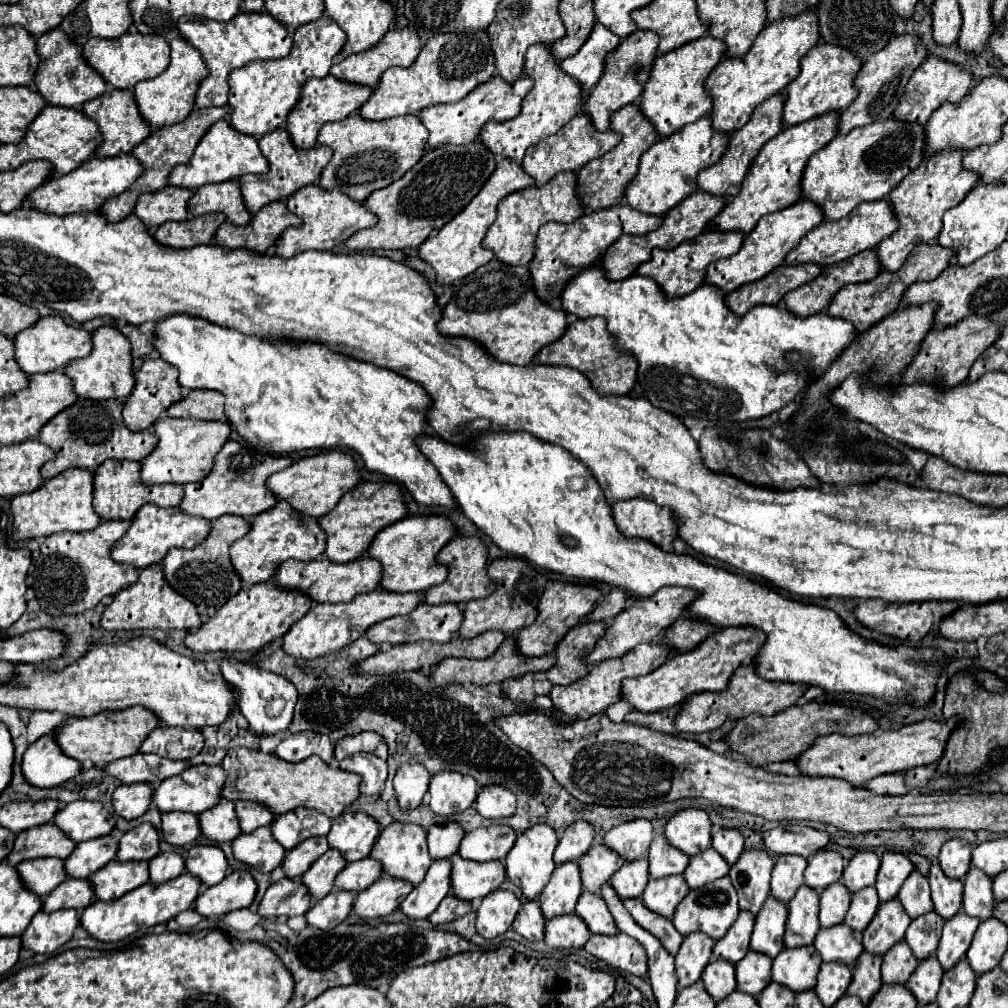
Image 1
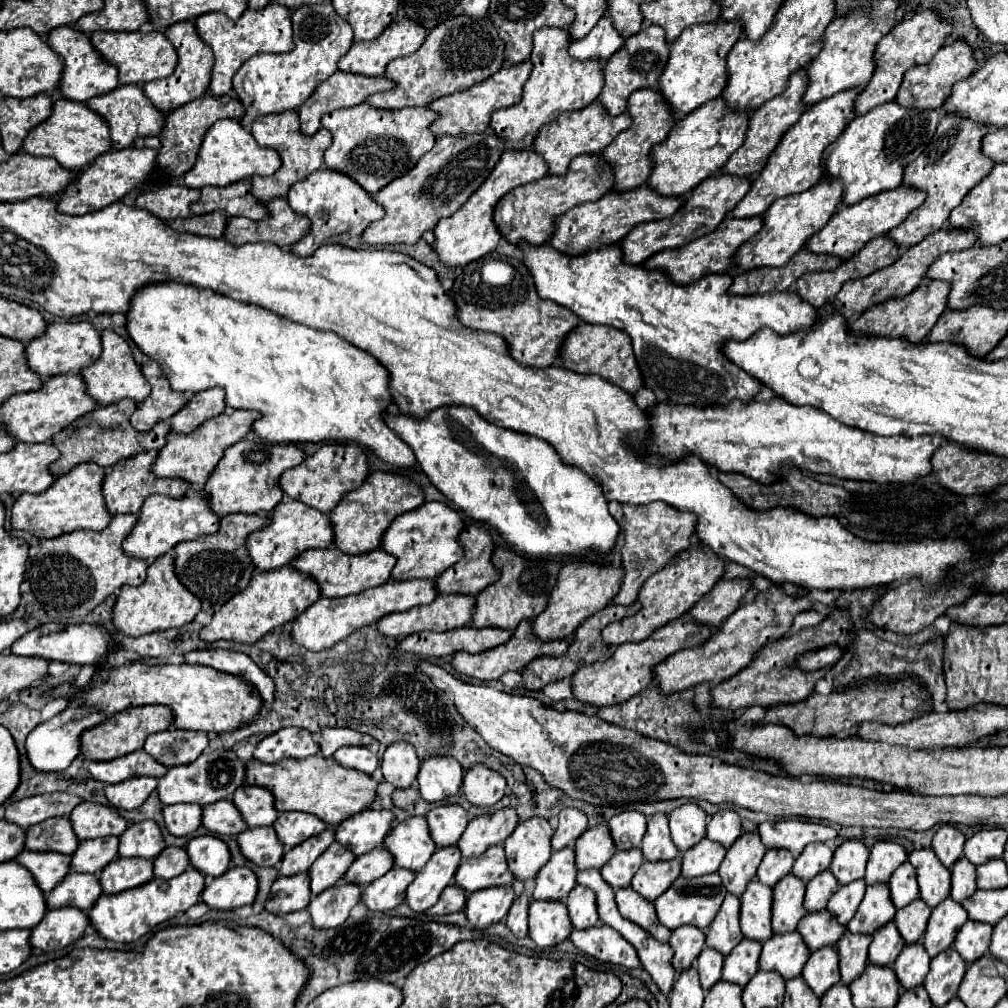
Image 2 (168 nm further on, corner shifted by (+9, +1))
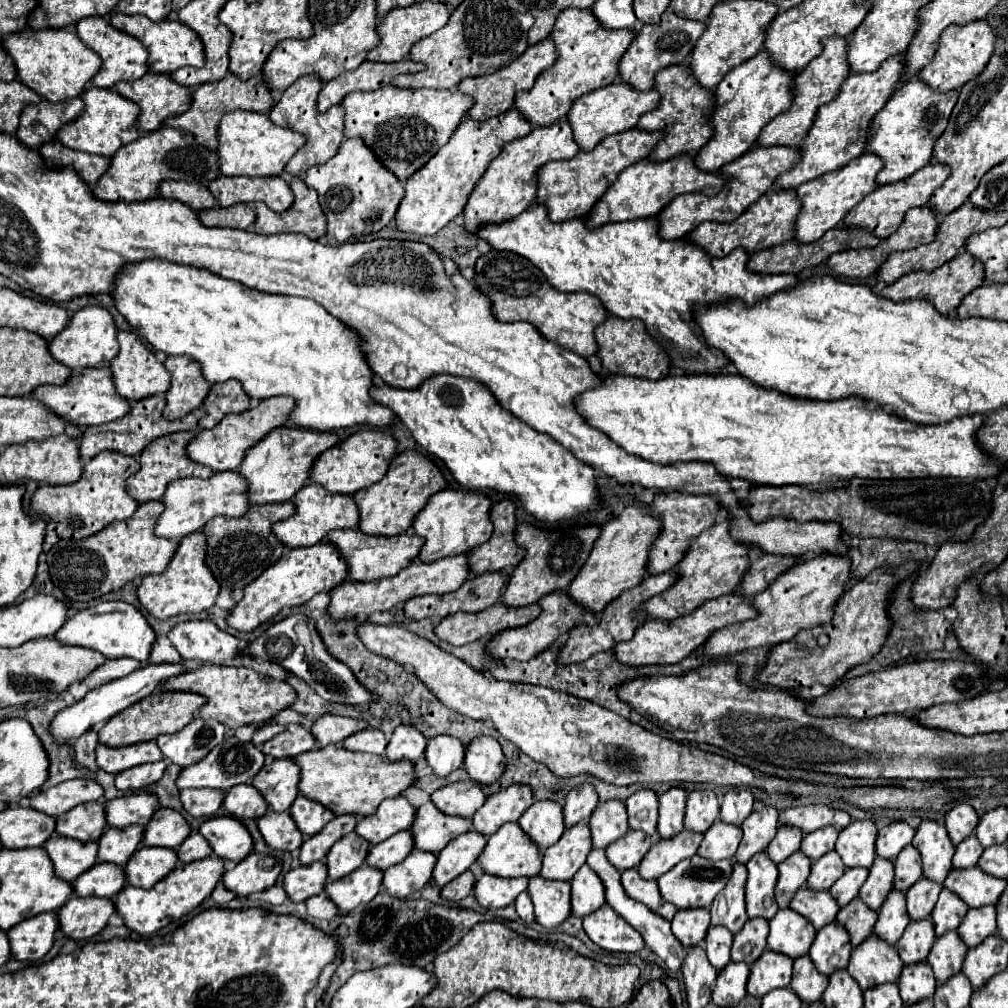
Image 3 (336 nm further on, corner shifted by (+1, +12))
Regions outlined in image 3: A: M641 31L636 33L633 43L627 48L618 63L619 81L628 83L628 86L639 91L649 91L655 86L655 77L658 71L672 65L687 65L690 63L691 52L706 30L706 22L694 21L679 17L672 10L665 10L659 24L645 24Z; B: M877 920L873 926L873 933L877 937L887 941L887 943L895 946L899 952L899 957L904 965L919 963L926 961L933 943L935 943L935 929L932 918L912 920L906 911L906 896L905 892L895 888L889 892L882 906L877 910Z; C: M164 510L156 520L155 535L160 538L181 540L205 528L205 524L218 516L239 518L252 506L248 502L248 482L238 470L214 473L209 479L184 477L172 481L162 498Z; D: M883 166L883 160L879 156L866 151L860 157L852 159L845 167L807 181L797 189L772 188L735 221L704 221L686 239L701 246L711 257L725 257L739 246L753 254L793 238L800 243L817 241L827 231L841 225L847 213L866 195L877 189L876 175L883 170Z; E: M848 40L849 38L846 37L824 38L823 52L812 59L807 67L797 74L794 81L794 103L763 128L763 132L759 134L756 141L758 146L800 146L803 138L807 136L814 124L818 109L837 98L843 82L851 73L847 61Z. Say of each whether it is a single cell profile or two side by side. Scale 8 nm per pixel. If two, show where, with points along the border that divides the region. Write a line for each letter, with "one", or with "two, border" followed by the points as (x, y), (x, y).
A: one
B: two, border (912, 920), (903, 929), (895, 945)
C: one
D: two, border (795, 189), (795, 195), (800, 202), (800, 207), (795, 217), (794, 237)
E: one

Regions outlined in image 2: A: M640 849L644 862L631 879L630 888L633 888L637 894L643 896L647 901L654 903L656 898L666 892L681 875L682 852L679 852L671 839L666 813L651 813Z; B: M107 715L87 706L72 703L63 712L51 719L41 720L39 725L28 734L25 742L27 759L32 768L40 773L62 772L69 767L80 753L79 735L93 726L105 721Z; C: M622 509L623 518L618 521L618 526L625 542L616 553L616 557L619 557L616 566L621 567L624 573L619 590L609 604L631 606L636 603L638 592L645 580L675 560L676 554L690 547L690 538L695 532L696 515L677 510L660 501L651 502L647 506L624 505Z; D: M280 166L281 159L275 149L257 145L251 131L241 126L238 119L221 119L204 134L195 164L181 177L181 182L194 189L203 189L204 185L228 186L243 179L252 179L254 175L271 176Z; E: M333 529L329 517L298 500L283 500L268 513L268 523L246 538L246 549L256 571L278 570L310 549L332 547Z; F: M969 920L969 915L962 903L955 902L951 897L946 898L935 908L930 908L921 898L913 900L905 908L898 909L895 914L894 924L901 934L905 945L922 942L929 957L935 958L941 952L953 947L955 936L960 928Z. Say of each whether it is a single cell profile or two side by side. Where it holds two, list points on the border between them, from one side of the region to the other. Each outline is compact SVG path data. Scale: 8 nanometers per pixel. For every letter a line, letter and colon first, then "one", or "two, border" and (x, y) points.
A: two, border (680, 856), (660, 861), (644, 861)
B: one
C: one
D: one
E: one
F: two, border (932, 908), (926, 925), (922, 941)

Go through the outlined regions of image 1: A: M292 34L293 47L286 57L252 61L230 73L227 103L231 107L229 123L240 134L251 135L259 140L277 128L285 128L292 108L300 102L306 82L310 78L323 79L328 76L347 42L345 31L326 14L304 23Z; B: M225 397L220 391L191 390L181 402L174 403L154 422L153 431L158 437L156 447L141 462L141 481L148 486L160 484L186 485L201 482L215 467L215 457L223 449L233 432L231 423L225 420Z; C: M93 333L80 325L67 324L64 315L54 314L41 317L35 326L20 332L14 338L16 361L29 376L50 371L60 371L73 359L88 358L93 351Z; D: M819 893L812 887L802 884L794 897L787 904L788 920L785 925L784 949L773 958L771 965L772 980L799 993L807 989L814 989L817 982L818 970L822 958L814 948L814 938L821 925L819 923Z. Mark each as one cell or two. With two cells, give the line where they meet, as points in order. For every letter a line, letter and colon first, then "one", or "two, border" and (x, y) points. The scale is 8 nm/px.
A: one
B: two, border (165, 414), (179, 418), (223, 419)
C: one
D: two, border (812, 945), (801, 944), (799, 946), (785, 947)

